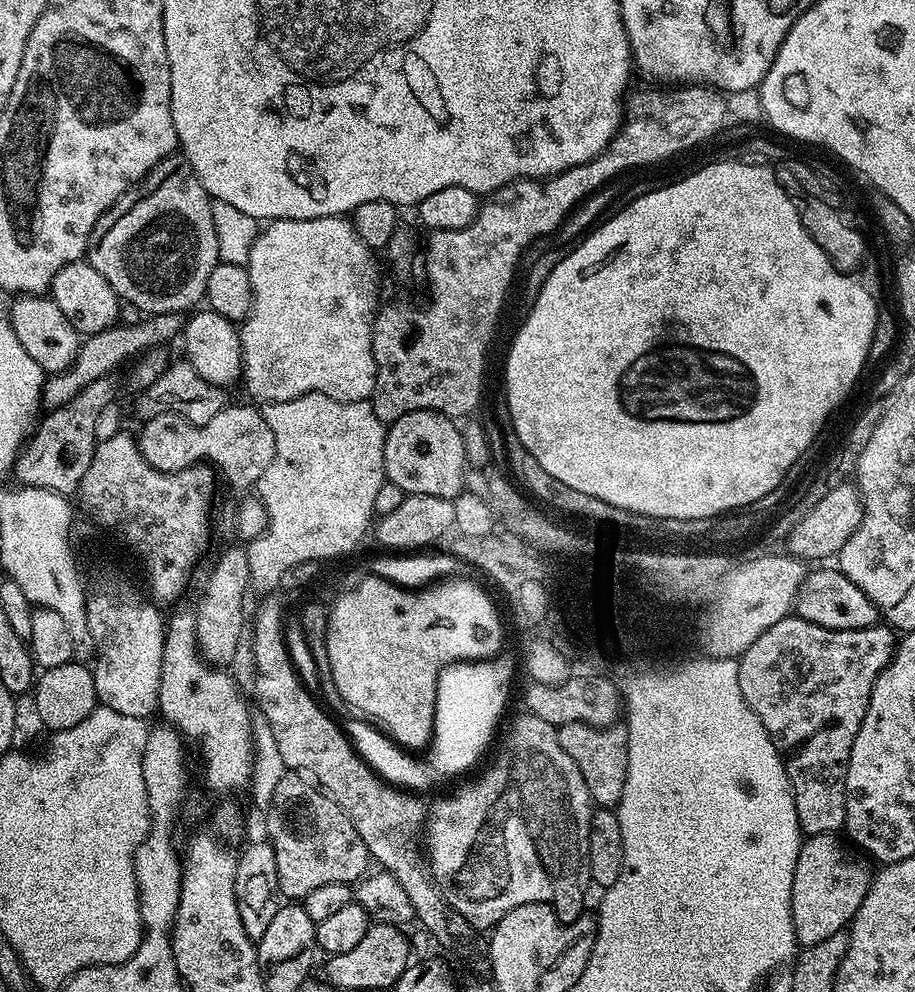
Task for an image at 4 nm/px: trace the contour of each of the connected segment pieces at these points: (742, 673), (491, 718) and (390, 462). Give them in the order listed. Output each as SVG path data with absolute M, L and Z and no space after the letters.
M789 614L774 622L754 646L738 657L738 686L742 686L742 698L746 698L750 710L758 714L762 726L766 726L766 734L770 734L774 746L784 757L800 831L805 837L836 834L843 829L846 814L844 783L850 750L854 738L858 738L862 718L866 718L866 706L870 706L874 682L880 671L892 661L897 643L897 633L880 622L858 630L834 630Z
M507 650L487 660L456 661L445 665L436 687L432 738L423 755L407 752L396 745L391 737L382 732L379 734L376 730L370 730L367 734L352 734L350 739L353 747L380 779L407 791L423 792L460 775L463 777L487 750L498 720L506 708L510 682L515 674L516 658Z
M410 410L410 414L402 414L394 423L387 425L384 434L384 474L389 481L396 483L407 495L433 495L437 498L444 498L455 501L461 492L465 491L464 474L466 471L466 459L463 446L463 434L461 425L453 417L445 416L443 412L431 412L430 410Z

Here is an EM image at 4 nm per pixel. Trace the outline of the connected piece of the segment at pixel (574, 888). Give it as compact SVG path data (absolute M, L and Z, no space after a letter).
M523 714L508 728L508 733L504 736L504 741L500 744L500 753L496 756L496 761L481 774L477 780L465 779L460 789L453 796L444 796L437 802L436 808L429 815L426 821L426 840L428 836L428 848L426 844L426 859L428 869L432 871L432 877L440 885L440 892L444 899L448 901L450 907L458 910L470 926L481 930L491 930L496 927L497 922L510 914L518 906L527 904L551 904L556 910L556 917L564 924L569 924L585 915L584 895L590 889L590 858L588 857L588 839L590 838L590 818L594 811L592 795L586 790L586 782L582 778L582 770L578 770L578 762L562 750L562 742L558 742L556 733L557 725L550 722L542 722L542 718L531 714Z

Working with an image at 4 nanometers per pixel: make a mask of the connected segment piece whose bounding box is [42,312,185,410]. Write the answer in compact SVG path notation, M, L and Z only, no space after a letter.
M167 312L157 316L148 314L140 319L144 320L138 321L137 324L120 322L98 334L83 337L73 364L64 372L54 373L45 379L43 407L51 410L66 406L66 402L70 402L70 398L74 398L82 389L90 386L90 382L105 379L110 374L108 372L118 367L119 364L128 359L131 361L153 348L167 345L167 340L172 340L175 336L177 339L184 331L185 317L178 312Z

